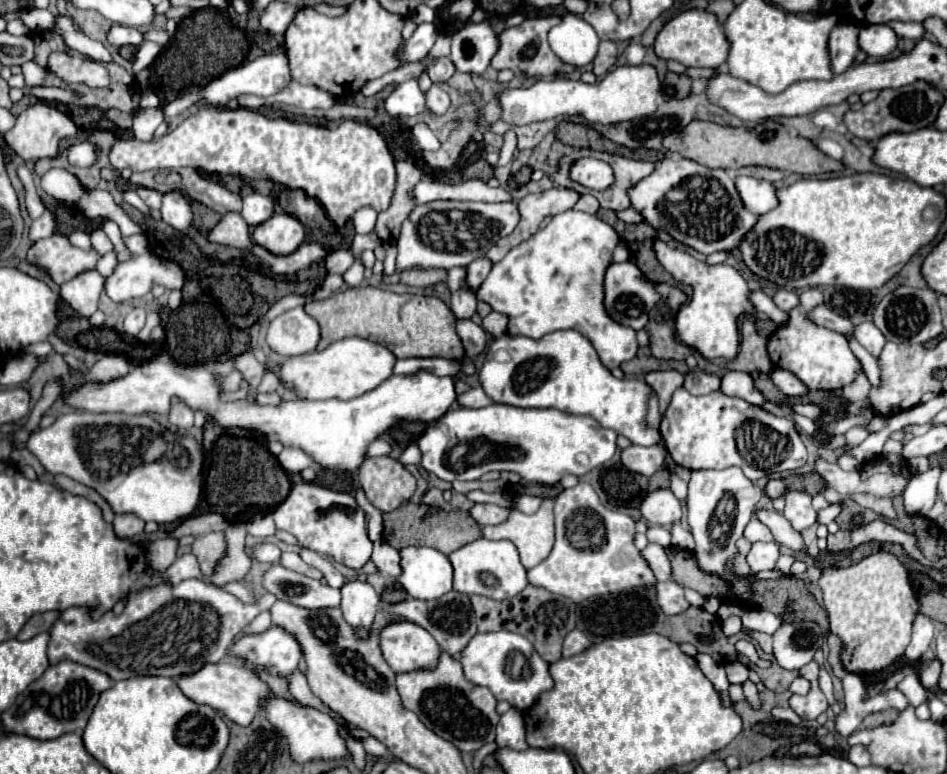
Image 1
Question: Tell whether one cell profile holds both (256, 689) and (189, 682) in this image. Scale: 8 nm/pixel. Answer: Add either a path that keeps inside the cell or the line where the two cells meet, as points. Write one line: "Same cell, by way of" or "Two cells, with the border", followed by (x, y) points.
Same cell, by way of (249, 687)

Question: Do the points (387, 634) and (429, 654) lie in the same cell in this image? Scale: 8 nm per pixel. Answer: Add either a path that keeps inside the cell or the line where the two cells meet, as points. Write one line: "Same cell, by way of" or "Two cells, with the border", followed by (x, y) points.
Same cell, by way of (418, 634), (432, 653)

